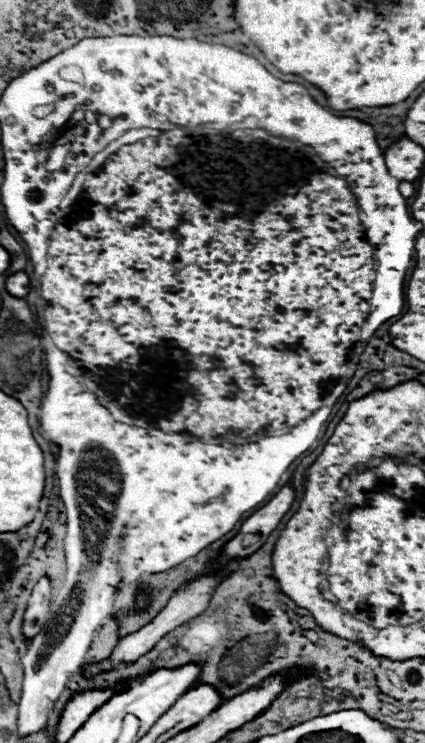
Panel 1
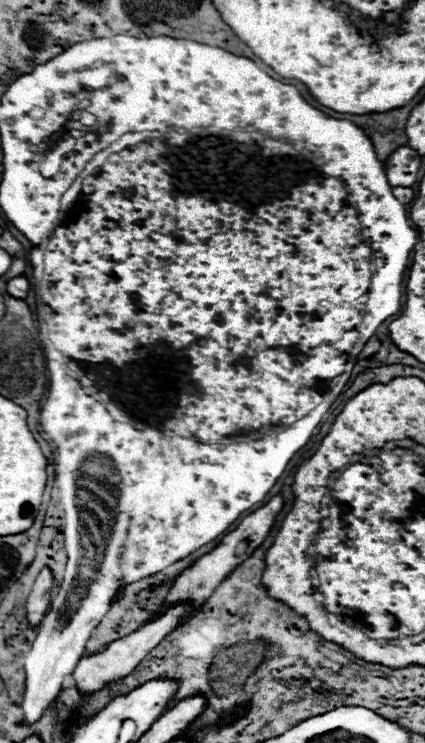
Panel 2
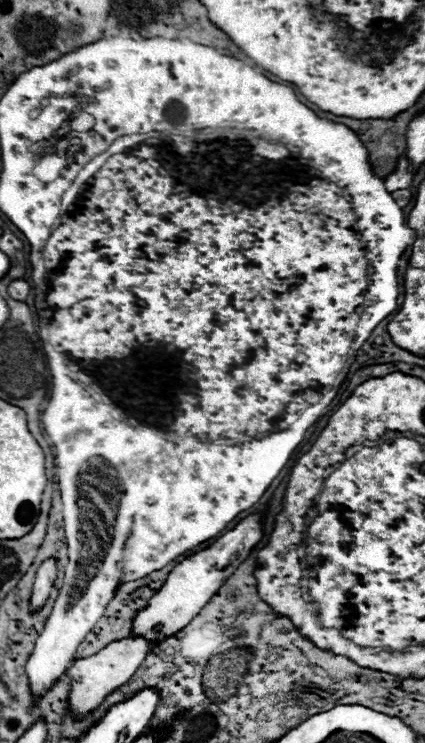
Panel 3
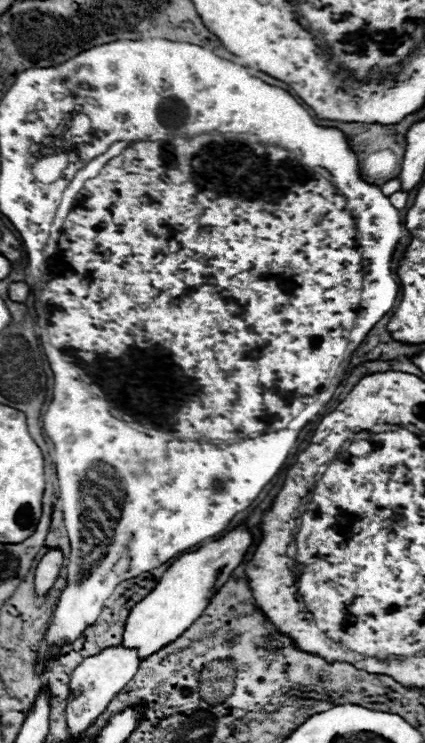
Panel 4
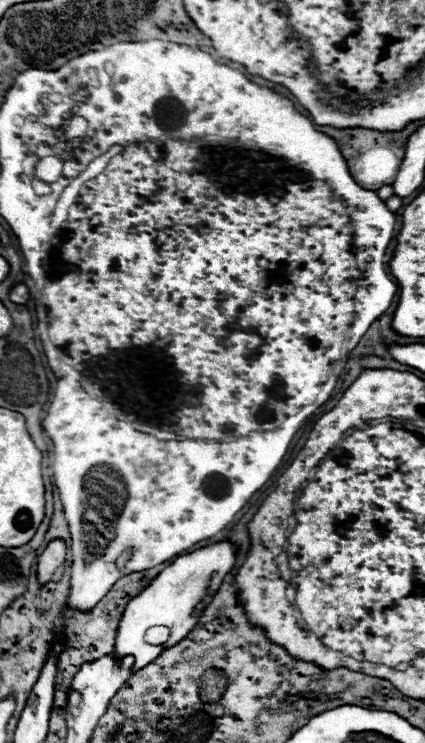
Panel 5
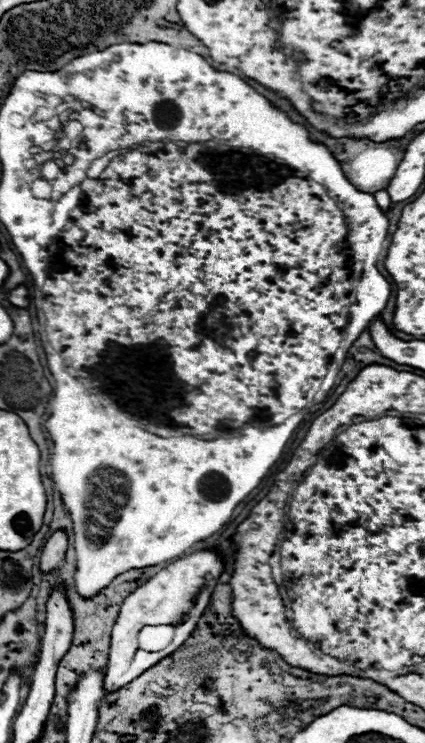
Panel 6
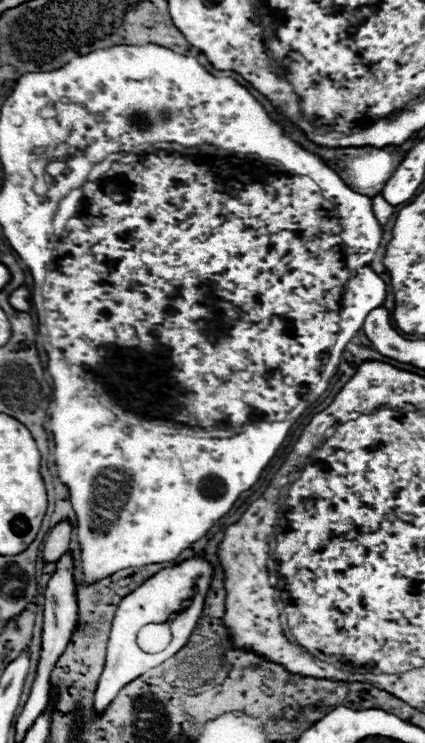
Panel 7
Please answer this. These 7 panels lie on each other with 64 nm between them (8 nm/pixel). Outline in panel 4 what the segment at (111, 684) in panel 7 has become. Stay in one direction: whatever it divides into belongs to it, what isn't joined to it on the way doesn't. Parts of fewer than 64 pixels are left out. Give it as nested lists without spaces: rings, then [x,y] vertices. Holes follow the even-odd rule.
[[[240,524],[220,540],[210,542],[196,552],[180,556],[162,574],[160,584],[142,602],[138,602],[132,608],[130,618],[126,620],[122,644],[126,648],[136,648],[140,660],[144,660],[150,654],[158,652],[168,642],[176,640],[202,614],[202,610],[208,606],[216,590],[220,590],[220,586],[232,576],[236,566],[244,560],[252,544],[254,544],[254,536],[250,528],[246,524]]]

